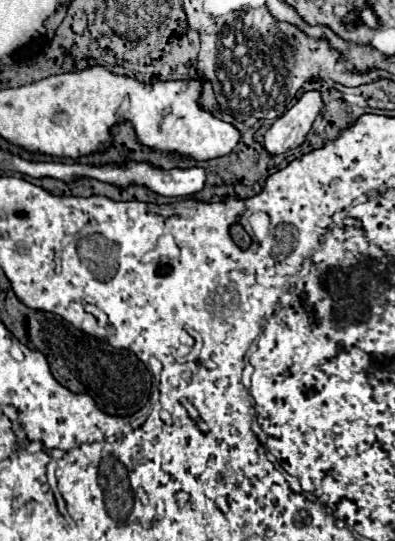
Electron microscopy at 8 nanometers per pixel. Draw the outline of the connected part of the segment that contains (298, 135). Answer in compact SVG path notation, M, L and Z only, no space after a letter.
M307 90L283 116L279 116L265 134L265 148L269 154L281 154L303 144L313 120L321 110L319 90Z

